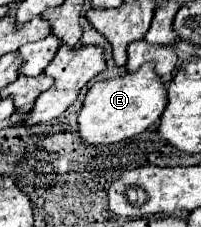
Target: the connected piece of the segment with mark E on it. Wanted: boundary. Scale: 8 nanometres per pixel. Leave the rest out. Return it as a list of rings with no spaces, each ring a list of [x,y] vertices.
[[[151,63],[143,65],[137,73],[97,81],[93,87],[89,87],[83,107],[77,115],[79,137],[85,145],[119,143],[153,127],[159,121],[165,105],[167,105],[167,91],[161,79],[155,75]]]

